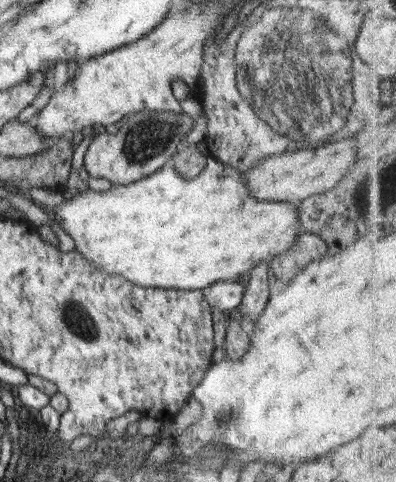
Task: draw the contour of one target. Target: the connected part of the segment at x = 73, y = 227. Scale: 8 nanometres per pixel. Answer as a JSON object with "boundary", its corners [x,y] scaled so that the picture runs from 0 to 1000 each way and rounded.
{"boundary":[[[528,324],[518,349],[492,369],[470,371],[460,367],[442,346],[409,346],[346,378],[321,384],[283,384],[270,396],[235,396],[225,390],[220,396],[194,400],[169,421],[134,432],[139,442],[134,456],[146,461],[154,473],[184,494],[192,510],[189,521],[199,521],[212,533],[220,533],[222,548],[240,556],[240,560],[270,562],[283,571],[301,568],[348,593],[369,598],[513,602],[543,585],[611,581],[611,573],[624,573],[657,544],[667,539],[682,544],[702,527],[737,519],[753,496],[753,485],[770,479],[758,463],[758,448],[753,446],[747,425],[750,419],[662,417],[659,413],[636,409],[621,388],[611,355],[588,349],[583,340],[563,340],[558,334]]]}

